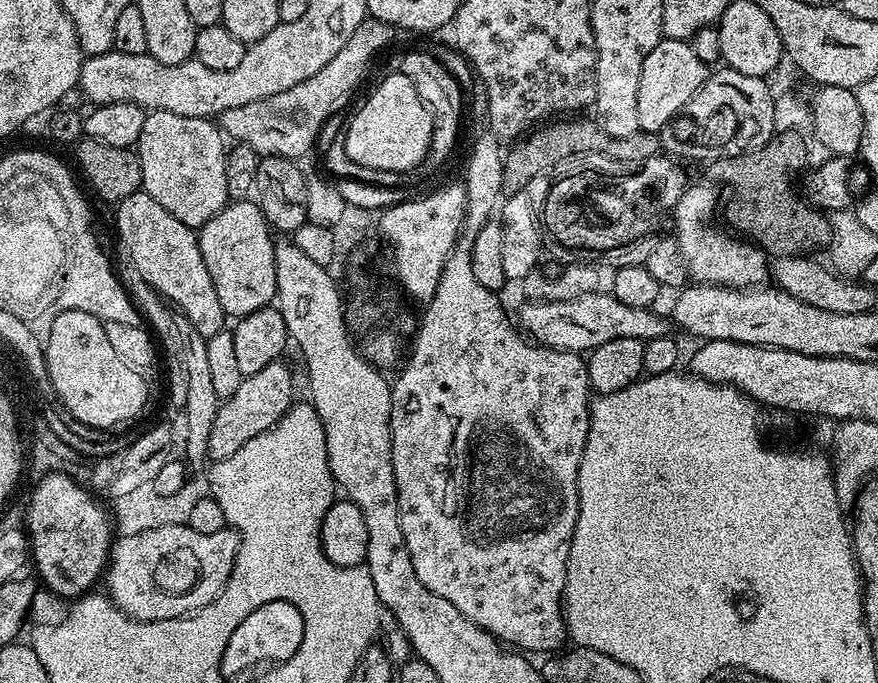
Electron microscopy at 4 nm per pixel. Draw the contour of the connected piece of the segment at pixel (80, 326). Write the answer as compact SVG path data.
M66 310L54 319L48 344L43 345L45 364L56 399L78 422L115 429L124 426L144 408L149 381L144 380L110 346L104 322L82 310Z

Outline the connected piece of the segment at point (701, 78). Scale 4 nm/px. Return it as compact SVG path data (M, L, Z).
M661 38L658 46L646 54L646 62L642 62L642 75L638 77L638 126L642 132L663 133L673 120L683 113L684 107L694 98L694 94L703 86L710 75L709 65L694 54L691 43L686 40L670 40Z

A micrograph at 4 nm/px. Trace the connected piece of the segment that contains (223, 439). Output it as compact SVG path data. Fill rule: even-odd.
M283 359L275 360L270 366L258 370L258 374L244 377L242 386L234 390L229 400L221 403L216 411L214 430L210 430L208 439L208 456L213 461L225 460L230 454L242 450L250 438L258 438L258 434L273 428L292 407L292 372L284 363Z

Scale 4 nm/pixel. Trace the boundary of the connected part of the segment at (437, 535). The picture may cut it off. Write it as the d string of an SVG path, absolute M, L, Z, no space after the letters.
M491 134L478 137L472 144L472 153L468 156L468 169L462 177L464 193L468 199L464 211L464 225L460 227L460 236L457 237L456 244L446 258L442 276L438 278L438 290L434 290L434 294L427 300L425 308L428 309L425 310L424 317L419 317L418 327L410 344L410 355L407 357L408 365L406 360L399 369L400 377L392 384L390 406L392 473L398 490L402 538L406 538L406 550L410 550L410 562L414 562L414 574L418 582L422 582L426 590L438 594L438 598L446 598L446 602L450 602L450 606L457 608L467 620L474 622L505 645L528 654L533 654L532 652L556 654L565 647L564 640L566 644L566 625L562 607L566 586L566 566L578 522L578 470L590 430L588 365L583 355L563 352L557 348L546 348L543 344L529 339L514 323L513 317L511 320L504 313L499 300L501 297L486 290L486 286L481 286L478 278L474 278L474 268L470 266L470 254L474 248L474 238L478 238L478 230L482 230L482 226L486 226L486 222L493 219L496 196L498 197L498 190L502 186L504 157L501 141Z

